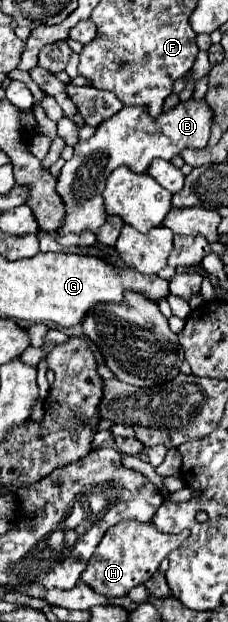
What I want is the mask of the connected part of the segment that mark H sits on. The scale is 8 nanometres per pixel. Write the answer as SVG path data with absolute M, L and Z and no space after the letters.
M122 521L110 527L96 547L86 571L82 573L82 581L98 591L98 595L106 595L108 599L126 597L130 589L146 583L160 567L162 559L168 557L170 551L180 547L190 537L190 531L182 531L180 535L160 533L152 523L136 523L136 521Z

